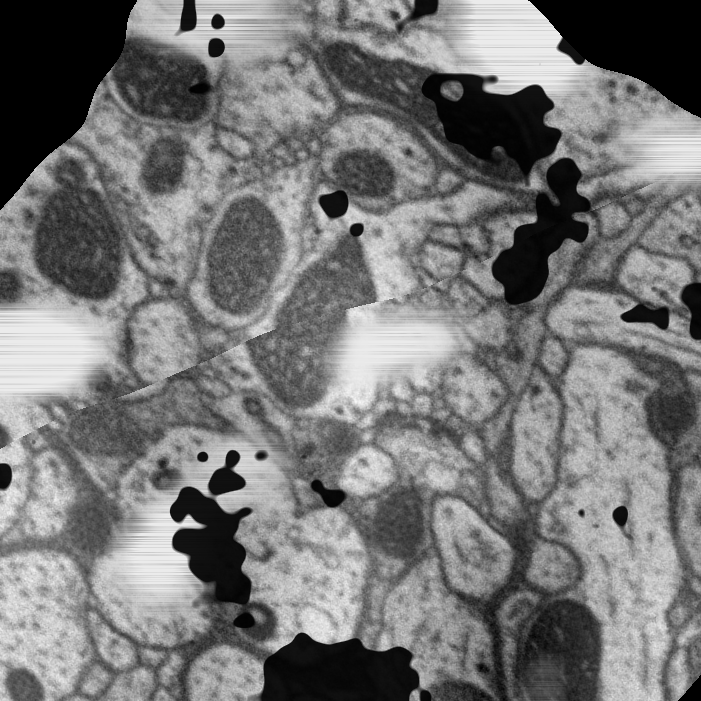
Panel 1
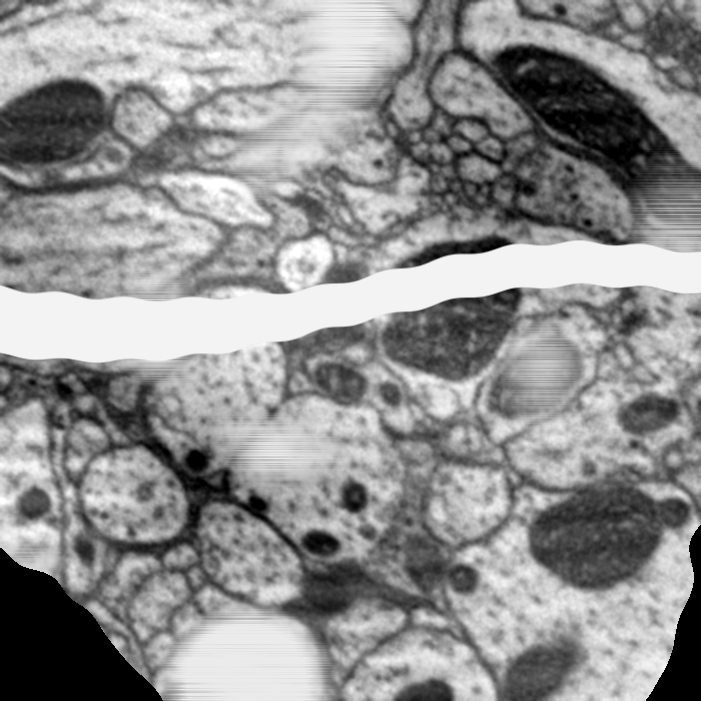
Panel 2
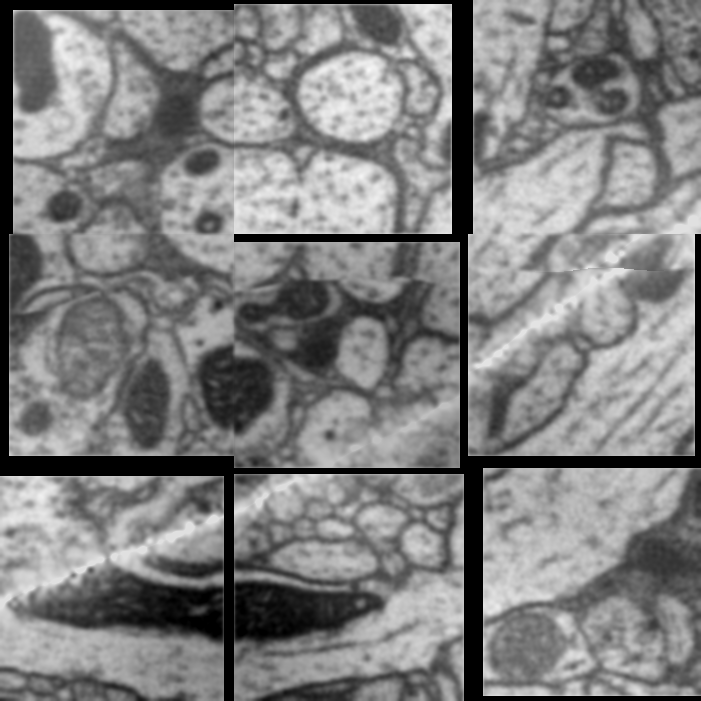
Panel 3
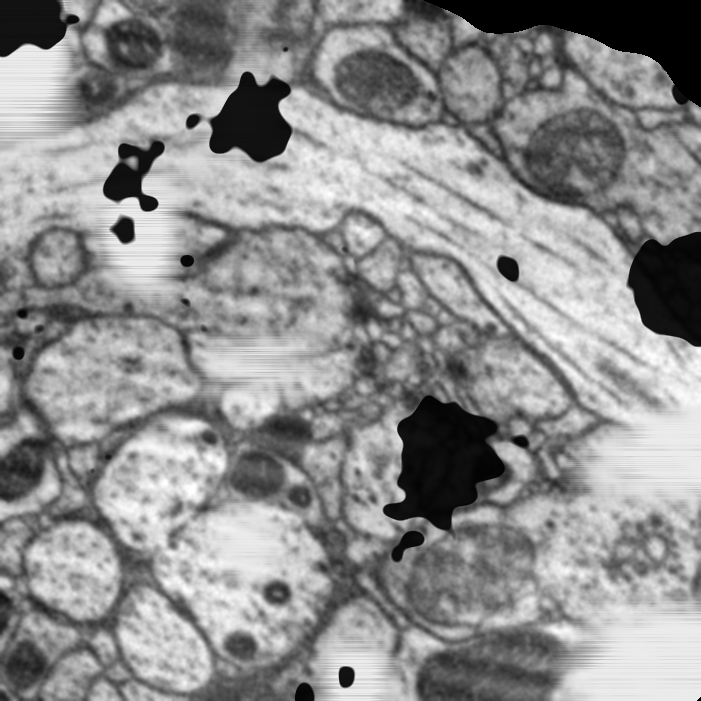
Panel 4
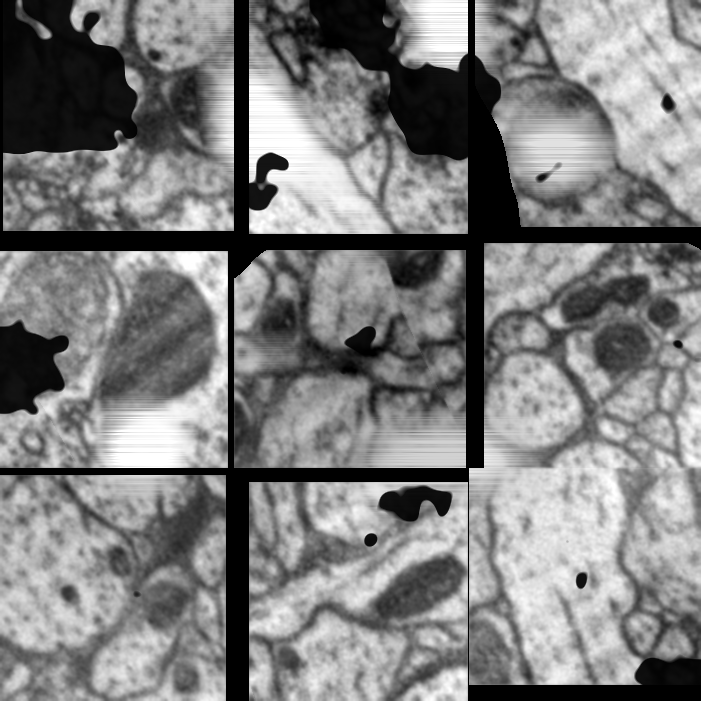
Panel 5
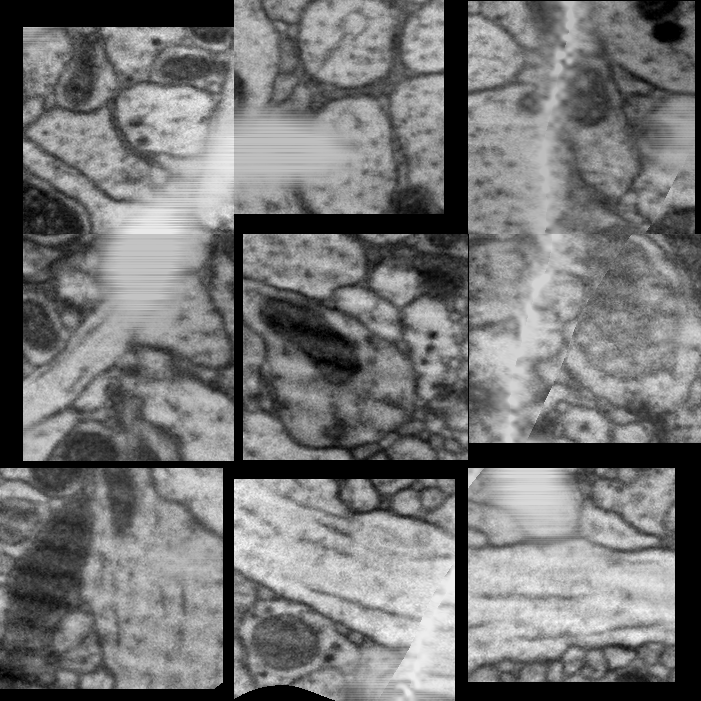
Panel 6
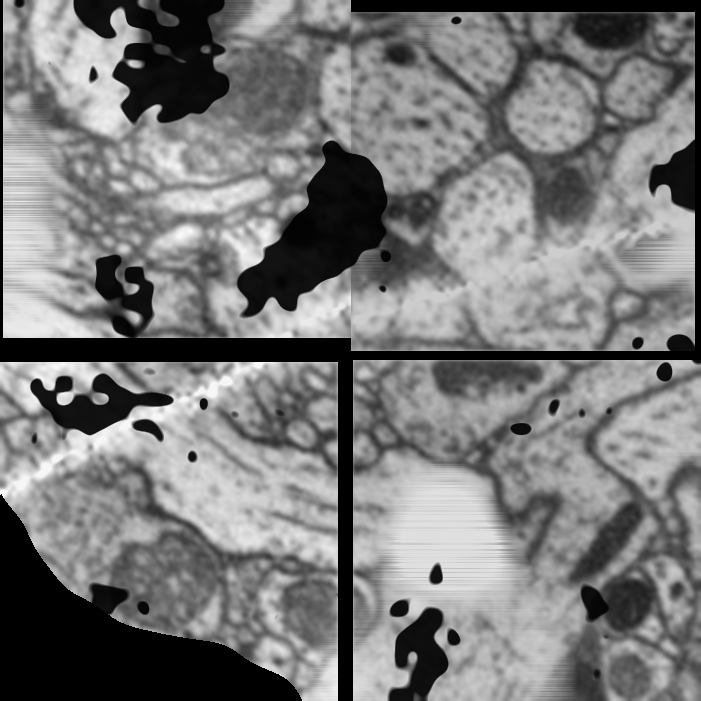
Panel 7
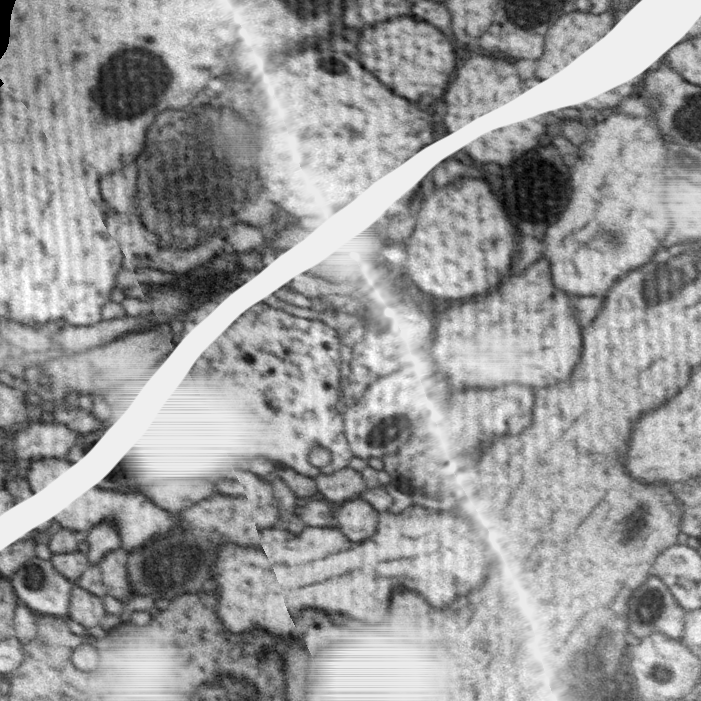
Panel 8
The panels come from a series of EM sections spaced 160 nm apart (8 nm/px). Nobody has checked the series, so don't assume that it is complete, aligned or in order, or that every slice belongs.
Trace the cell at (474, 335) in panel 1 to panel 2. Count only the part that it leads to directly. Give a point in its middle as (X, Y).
(434, 32)

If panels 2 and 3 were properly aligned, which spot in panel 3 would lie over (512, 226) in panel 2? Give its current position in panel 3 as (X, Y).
(209, 487)

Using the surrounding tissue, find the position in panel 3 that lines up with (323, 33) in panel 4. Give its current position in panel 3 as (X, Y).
(591, 658)

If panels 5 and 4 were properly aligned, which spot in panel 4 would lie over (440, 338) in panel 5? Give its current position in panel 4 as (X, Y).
(13, 256)

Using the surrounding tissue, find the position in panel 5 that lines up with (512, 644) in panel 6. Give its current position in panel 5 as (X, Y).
(678, 175)

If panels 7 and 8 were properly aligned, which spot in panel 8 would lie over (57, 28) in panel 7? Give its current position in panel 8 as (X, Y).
(12, 170)

